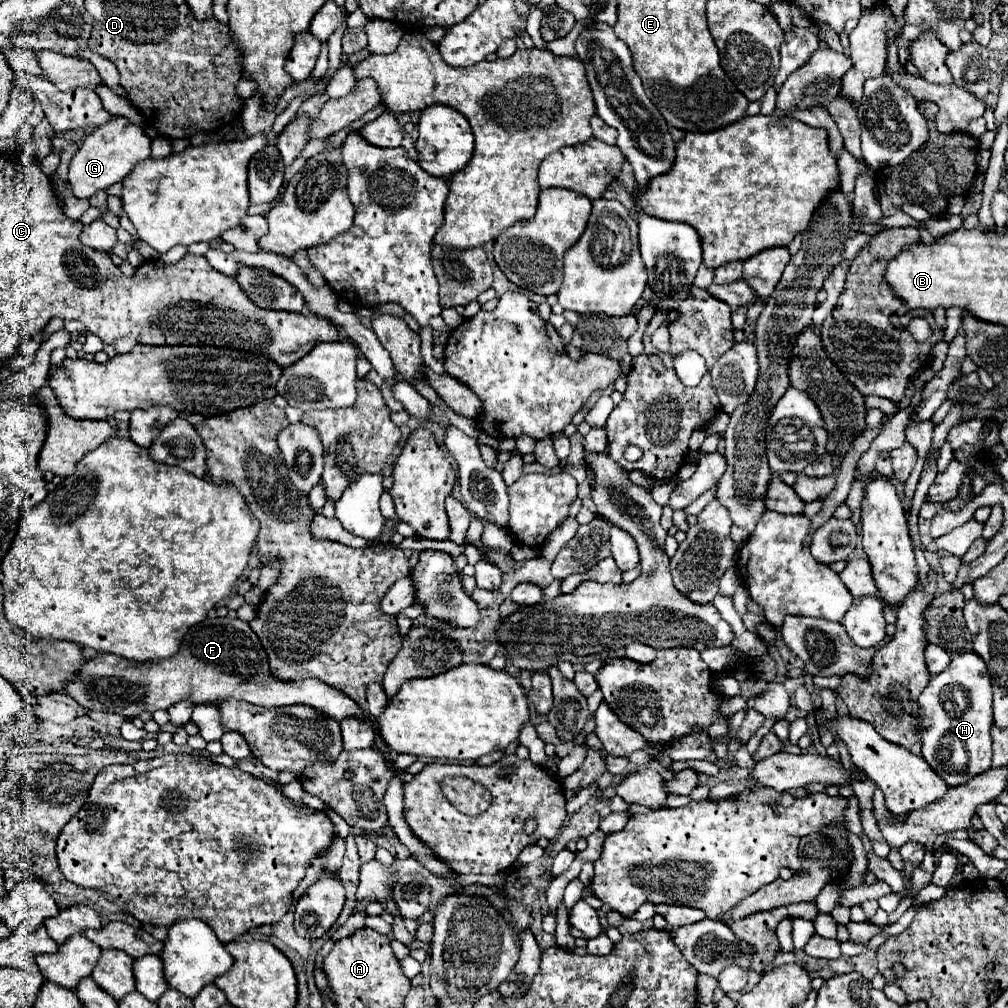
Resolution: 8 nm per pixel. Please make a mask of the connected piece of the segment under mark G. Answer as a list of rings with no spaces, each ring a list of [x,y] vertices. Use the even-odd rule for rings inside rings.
[[[116,116],[104,126],[98,126],[86,140],[80,144],[78,152],[72,156],[68,166],[68,184],[76,198],[90,198],[98,190],[106,190],[112,184],[124,180],[132,168],[150,156],[150,138],[144,130],[130,120]]]

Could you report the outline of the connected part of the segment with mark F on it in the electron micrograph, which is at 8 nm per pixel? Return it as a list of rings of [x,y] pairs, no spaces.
[[[208,616],[204,622],[192,626],[180,650],[172,658],[134,664],[114,654],[98,654],[86,660],[82,668],[66,684],[64,692],[86,710],[116,712],[124,718],[136,718],[142,712],[168,710],[172,704],[190,700],[192,704],[214,704],[218,700],[236,698],[264,708],[278,706],[310,706],[322,714],[330,714],[336,722],[356,716],[366,720],[368,714],[344,692],[332,692],[332,686],[318,680],[302,680],[298,684],[280,682],[272,676],[266,650],[262,648],[256,632],[242,620]]]

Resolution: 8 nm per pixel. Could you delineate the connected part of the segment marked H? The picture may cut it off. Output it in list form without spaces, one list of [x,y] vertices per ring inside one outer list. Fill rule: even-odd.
[[[964,652],[952,658],[942,674],[930,678],[920,696],[922,712],[922,758],[946,780],[960,784],[978,772],[990,768],[992,762],[992,684],[984,660],[976,652]]]

